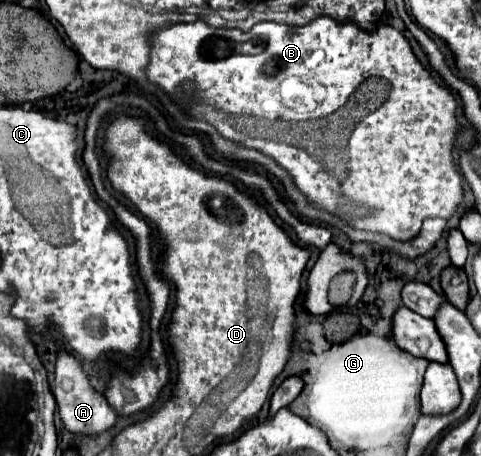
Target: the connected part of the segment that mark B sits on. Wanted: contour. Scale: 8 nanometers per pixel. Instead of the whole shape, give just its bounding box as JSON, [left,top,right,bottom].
[147,16,463,240]

